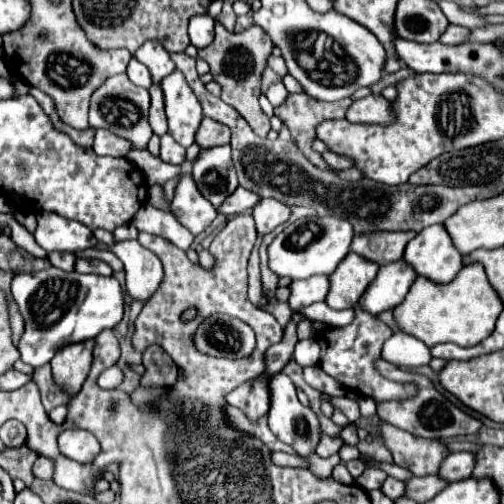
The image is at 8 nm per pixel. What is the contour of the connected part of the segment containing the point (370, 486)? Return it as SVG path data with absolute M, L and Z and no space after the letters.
M366 470L360 478L356 478L356 484L358 484L362 490L370 492L370 490L380 490L380 488L382 488L382 482L384 482L386 478L388 478L388 474L382 472L382 470Z

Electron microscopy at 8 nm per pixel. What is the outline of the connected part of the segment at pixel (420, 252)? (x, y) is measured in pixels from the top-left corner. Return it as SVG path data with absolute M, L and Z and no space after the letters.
M428 226L404 250L404 260L418 276L436 284L448 284L462 268L462 254L454 248L444 226Z

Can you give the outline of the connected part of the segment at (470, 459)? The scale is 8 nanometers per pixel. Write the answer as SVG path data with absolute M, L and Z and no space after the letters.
M452 452L440 466L440 476L448 482L470 478L476 466L476 456L472 452Z

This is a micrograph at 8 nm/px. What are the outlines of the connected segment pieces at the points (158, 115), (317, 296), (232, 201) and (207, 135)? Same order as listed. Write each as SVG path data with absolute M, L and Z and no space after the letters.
M152 86L150 88L150 96L152 96L152 106L150 106L150 126L152 130L162 136L166 134L166 116L164 116L164 96L162 96L162 88L160 86Z
M306 278L304 282L294 280L290 284L290 298L288 306L298 312L314 302L322 302L328 294L328 278Z
M238 186L238 188L236 188L236 192L234 192L234 194L230 194L230 196L224 200L224 206L220 206L220 210L218 210L218 212L220 212L220 214L224 214L224 216L240 214L240 212L246 212L246 210L254 208L258 200L260 200L260 198L258 198L258 194L254 194L254 192L246 190L246 188L242 188L242 186Z
M204 118L198 132L196 132L196 142L200 144L200 148L212 148L212 146L222 146L230 142L230 130L228 126L212 120L212 118Z

